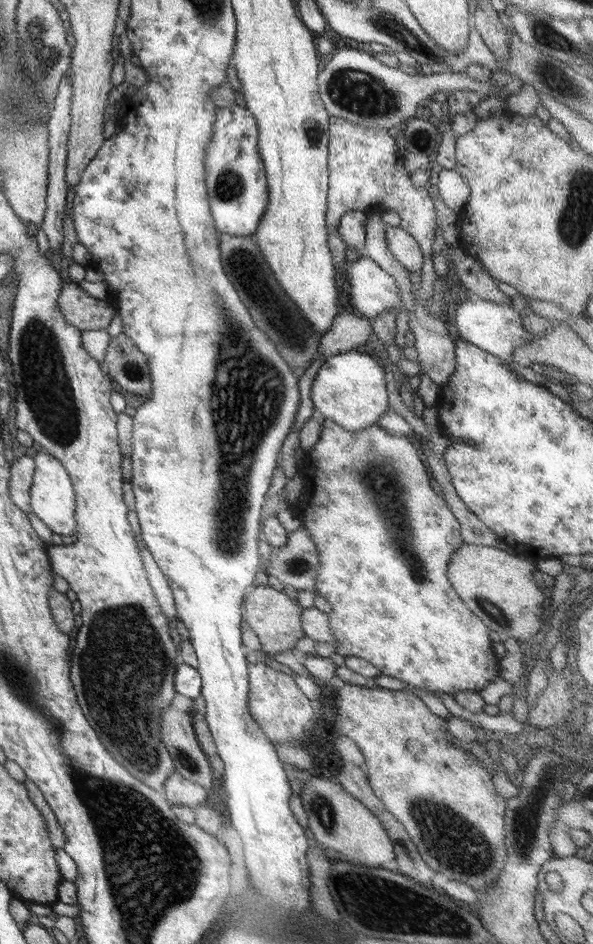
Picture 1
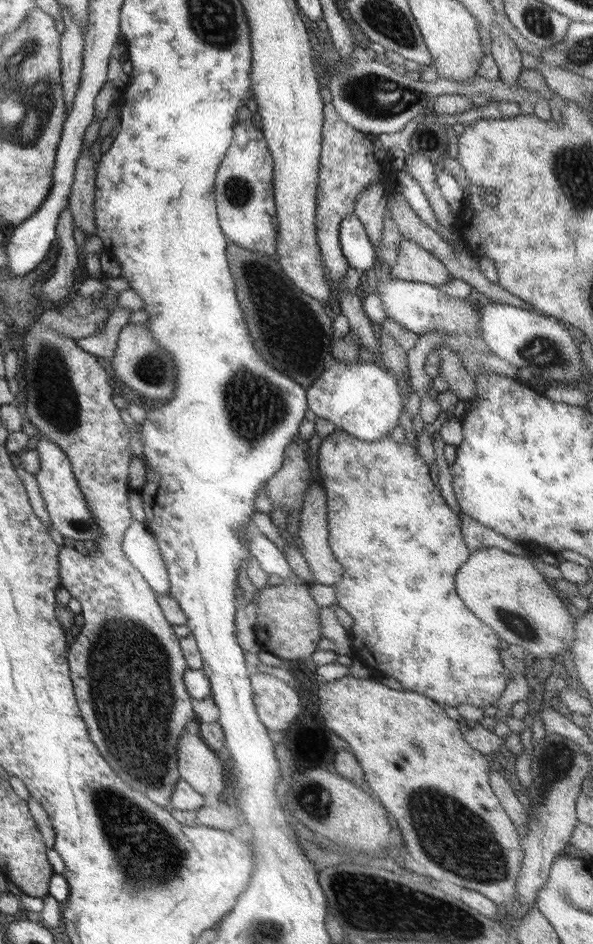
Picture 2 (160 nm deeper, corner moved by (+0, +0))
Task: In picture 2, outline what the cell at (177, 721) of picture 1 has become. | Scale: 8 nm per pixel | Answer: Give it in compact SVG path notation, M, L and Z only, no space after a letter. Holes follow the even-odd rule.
M193 728L183 731L177 741L177 768L180 779L201 797L219 797L224 784L224 764Z

